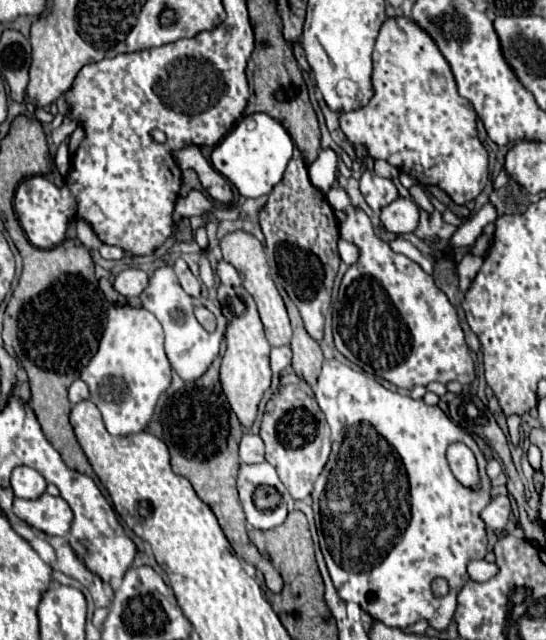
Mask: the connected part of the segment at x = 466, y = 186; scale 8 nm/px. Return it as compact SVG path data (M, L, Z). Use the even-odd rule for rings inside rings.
M407 17L387 19L379 29L379 37L373 49L371 81L373 81L373 97L369 99L369 103L353 111L339 113L339 125L347 135L347 139L353 145L365 145L373 159L389 161L393 167L399 167L403 173L415 177L421 185L431 183L441 187L455 203L473 201L473 197L477 197L479 191L489 181L487 151L477 137L477 127L475 127L477 113L467 99L459 97L453 73L447 61L443 61L439 49L435 49L431 37L427 37L427 33L423 33L417 25L411 25ZM433 75L445 79L445 87L439 93L431 89Z

